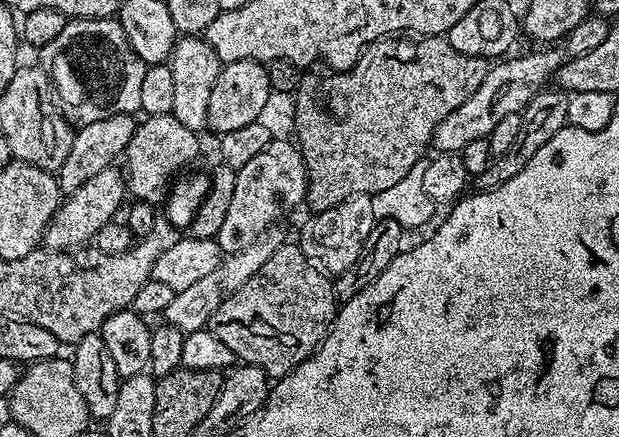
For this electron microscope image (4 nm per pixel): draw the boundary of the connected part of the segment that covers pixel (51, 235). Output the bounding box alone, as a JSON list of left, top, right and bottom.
[44,166,127,252]

